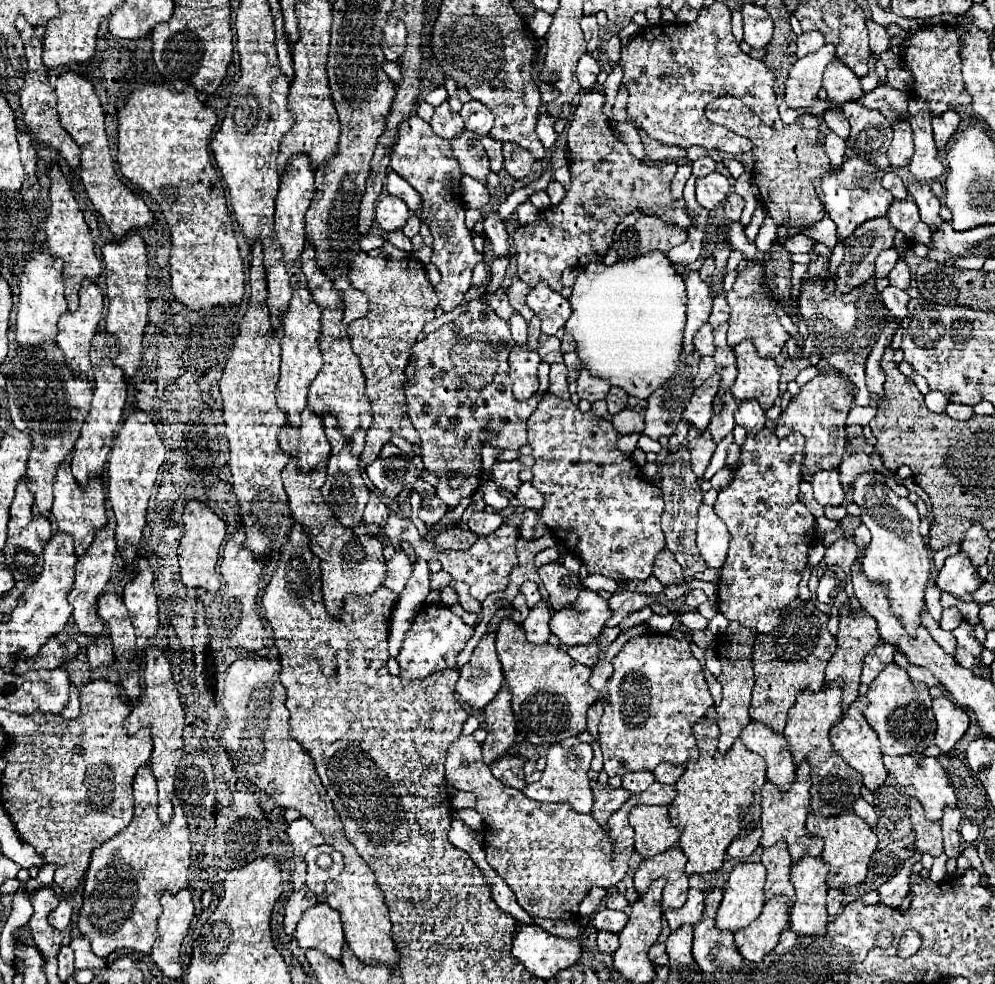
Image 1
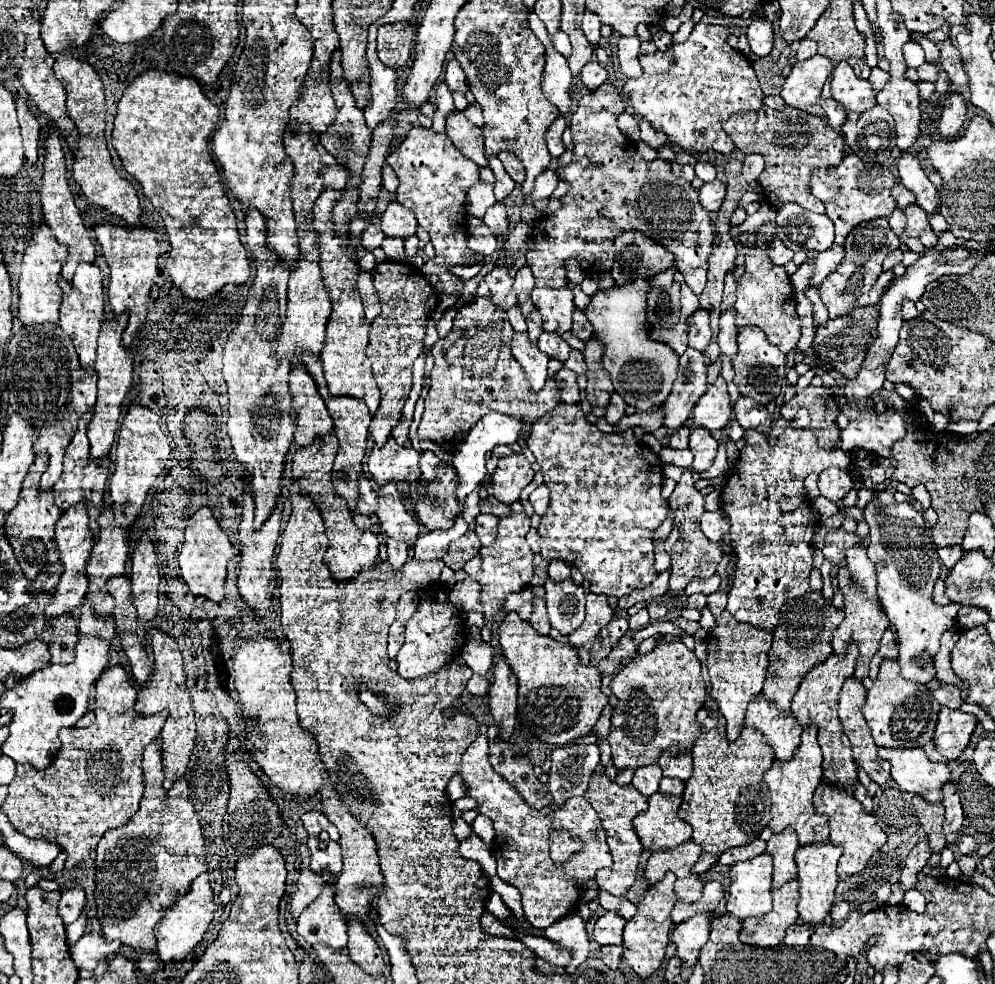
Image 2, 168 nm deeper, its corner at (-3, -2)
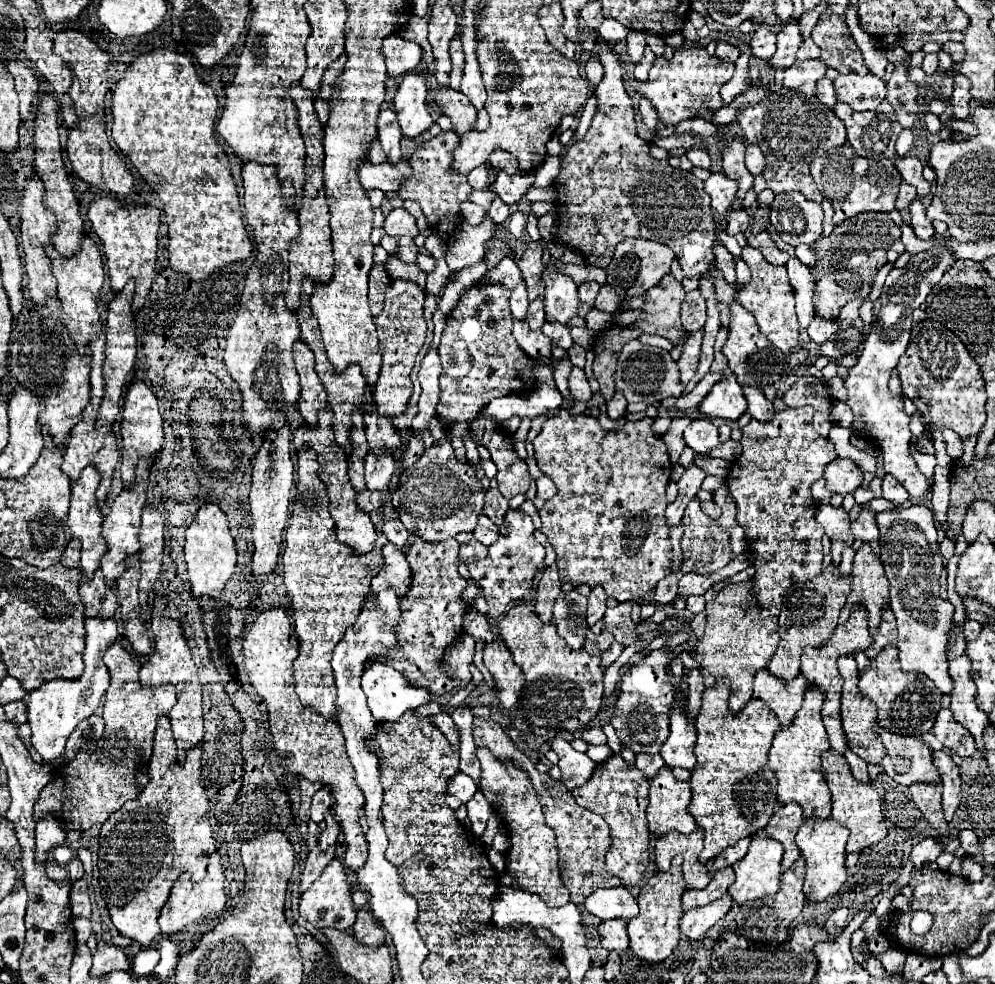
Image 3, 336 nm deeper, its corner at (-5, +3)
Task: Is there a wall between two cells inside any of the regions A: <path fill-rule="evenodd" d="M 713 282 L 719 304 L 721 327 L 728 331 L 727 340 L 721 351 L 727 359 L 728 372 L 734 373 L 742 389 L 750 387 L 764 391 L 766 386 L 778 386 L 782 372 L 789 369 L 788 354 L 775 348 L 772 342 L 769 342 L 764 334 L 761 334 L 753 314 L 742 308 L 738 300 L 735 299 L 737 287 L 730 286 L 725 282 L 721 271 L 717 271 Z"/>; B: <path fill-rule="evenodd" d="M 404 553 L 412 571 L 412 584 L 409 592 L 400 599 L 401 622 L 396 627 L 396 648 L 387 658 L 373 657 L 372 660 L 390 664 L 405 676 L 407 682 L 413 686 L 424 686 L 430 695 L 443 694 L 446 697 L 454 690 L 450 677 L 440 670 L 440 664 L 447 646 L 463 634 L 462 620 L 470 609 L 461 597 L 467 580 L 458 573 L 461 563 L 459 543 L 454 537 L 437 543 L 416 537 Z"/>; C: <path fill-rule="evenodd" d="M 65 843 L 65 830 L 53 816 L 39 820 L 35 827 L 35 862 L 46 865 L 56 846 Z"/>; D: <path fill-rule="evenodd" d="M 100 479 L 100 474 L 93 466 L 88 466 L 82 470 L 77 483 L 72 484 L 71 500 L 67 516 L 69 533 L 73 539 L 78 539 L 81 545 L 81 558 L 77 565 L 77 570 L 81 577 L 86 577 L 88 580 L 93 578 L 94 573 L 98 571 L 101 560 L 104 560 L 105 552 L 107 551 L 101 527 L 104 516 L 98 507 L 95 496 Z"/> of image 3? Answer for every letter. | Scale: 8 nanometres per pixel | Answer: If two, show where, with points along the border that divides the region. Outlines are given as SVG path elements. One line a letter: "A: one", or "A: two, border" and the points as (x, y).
A: two, border (734, 298), (728, 306), (730, 321), (727, 329)
B: one
C: one
D: one

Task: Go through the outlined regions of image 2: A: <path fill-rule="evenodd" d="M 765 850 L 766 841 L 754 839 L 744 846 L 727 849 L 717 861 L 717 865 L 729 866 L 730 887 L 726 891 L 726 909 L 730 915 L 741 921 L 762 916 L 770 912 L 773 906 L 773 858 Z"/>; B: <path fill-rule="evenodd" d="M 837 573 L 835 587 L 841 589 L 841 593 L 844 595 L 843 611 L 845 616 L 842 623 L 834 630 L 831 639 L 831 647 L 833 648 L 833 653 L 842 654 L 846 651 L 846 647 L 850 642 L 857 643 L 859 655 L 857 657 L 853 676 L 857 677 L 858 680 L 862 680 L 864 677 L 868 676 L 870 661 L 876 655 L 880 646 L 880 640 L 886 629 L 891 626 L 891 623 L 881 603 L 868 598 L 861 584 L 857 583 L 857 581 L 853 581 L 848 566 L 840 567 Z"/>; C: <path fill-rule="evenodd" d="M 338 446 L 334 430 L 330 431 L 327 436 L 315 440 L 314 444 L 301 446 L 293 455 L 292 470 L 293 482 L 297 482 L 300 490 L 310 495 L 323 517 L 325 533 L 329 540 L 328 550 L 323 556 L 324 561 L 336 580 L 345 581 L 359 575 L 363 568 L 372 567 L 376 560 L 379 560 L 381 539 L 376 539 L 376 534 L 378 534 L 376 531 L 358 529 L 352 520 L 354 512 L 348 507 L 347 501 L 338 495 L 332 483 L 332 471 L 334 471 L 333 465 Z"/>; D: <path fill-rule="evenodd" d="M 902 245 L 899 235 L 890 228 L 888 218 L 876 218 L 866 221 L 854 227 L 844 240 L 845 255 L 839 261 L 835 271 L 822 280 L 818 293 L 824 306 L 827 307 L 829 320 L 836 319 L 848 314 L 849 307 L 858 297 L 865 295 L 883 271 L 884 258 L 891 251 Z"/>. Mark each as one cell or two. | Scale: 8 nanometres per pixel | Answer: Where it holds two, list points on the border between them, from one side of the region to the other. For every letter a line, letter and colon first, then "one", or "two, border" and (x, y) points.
A: two, border (765, 852), (761, 852), (748, 860), (735, 862), (729, 866)
B: one
C: one
D: one

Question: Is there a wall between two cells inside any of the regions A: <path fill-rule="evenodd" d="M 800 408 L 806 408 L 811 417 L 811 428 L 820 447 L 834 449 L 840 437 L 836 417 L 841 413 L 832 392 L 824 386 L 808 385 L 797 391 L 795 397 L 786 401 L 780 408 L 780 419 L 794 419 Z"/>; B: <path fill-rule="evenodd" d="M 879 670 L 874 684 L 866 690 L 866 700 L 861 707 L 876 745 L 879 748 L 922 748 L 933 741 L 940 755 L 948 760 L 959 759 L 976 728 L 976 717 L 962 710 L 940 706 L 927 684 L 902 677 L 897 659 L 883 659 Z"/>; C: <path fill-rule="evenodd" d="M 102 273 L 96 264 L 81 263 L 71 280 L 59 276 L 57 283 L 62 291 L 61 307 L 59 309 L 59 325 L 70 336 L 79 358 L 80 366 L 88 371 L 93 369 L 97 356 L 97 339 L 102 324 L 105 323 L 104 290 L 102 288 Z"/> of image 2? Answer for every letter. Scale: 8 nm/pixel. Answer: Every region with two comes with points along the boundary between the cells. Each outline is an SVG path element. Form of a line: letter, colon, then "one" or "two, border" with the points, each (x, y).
A: one
B: two, border (941, 706), (933, 730), (932, 740)
C: one

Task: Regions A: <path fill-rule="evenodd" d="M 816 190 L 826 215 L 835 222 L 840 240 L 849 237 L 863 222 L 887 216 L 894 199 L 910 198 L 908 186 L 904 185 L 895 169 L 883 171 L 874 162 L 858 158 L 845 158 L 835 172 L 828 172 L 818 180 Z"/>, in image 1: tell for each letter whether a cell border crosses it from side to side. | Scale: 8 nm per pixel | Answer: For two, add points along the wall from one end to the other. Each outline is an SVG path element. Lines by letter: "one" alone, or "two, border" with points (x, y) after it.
A: two, border (886, 171), (880, 178), (880, 182), (894, 198)

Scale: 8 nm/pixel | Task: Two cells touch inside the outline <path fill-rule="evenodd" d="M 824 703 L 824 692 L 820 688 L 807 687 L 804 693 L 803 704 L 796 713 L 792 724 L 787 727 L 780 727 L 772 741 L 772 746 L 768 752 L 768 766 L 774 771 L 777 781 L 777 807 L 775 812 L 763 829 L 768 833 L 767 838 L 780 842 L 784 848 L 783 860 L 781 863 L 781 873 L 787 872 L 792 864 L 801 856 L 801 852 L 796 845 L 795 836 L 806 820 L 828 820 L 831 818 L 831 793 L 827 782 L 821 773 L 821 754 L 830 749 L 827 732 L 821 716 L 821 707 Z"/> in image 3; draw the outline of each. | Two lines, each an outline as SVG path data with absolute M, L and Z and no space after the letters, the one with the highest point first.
M807 687L803 704L792 724L780 727L768 752L768 766L777 781L777 803L799 804L806 820L831 818L831 793L821 773L821 754L830 749L827 732L821 716L824 692L820 688Z
M778 804L768 824L763 828L768 833L767 838L780 842L784 848L781 873L787 872L801 856L798 845L796 845L795 836L804 819L799 804Z

